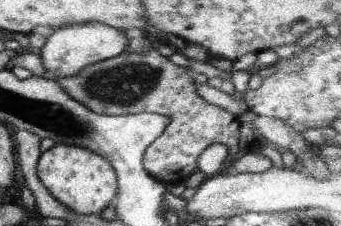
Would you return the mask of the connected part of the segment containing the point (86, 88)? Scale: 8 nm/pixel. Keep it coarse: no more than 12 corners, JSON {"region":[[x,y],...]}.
{"region":[[158,49],[56,77],[110,116],[169,123],[145,150],[150,176],[182,183],[211,144],[238,151],[239,117],[206,102]]}

